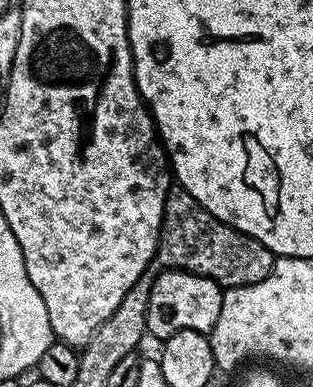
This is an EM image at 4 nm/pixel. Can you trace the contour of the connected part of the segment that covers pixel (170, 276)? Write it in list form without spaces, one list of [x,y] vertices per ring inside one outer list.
[[[160,271],[149,289],[149,309],[147,310],[147,335],[156,335],[165,340],[181,329],[193,329],[209,333],[221,317],[221,301],[224,288],[209,277],[192,271]]]

